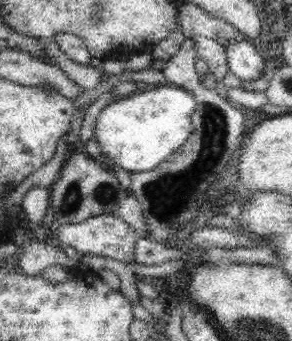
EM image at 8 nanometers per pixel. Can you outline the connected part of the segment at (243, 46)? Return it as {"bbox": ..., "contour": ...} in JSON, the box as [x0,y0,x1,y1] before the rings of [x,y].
{"bbox":[226,39,266,82],"contour":[[[243,39],[240,42],[231,42],[226,53],[230,73],[241,82],[258,81],[264,75],[266,64],[256,53],[252,41]]]}

